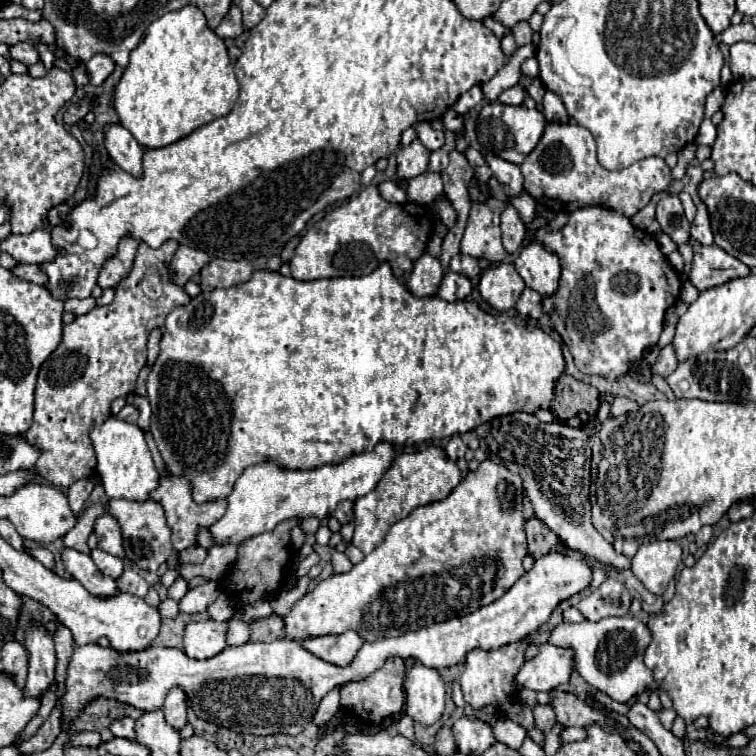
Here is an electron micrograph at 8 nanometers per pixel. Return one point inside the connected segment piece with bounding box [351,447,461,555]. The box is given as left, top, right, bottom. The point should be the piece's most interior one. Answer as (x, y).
(415, 479)

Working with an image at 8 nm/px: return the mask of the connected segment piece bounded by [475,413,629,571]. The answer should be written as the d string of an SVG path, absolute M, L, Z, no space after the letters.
M513 413L487 421L475 429L481 449L487 449L489 459L521 475L527 497L535 507L535 515L573 551L579 551L599 563L617 571L629 569L629 559L617 553L609 541L591 523L589 503L589 461L591 445L589 437L565 423L541 423L535 415Z

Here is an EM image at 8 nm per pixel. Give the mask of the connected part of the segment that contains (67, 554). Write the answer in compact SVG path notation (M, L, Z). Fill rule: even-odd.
M65 547L61 551L61 559L65 565L65 571L71 573L83 587L87 587L87 591L91 591L93 595L111 595L111 591L117 591L117 585L111 577L103 575L89 553L81 553L77 549Z

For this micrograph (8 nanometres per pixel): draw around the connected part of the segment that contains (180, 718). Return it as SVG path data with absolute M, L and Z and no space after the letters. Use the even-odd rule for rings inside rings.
M173 687L163 705L165 719L171 727L183 729L187 723L187 693L181 687Z

